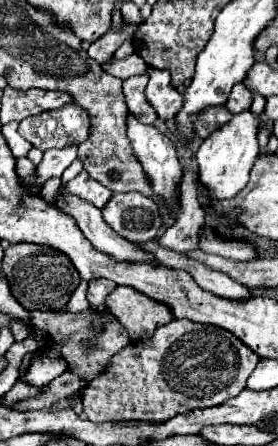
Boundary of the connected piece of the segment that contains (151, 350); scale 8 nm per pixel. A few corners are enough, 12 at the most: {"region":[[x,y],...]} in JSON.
{"region":[[171,320],[83,390],[91,422],[167,422],[247,386],[259,356]]}

